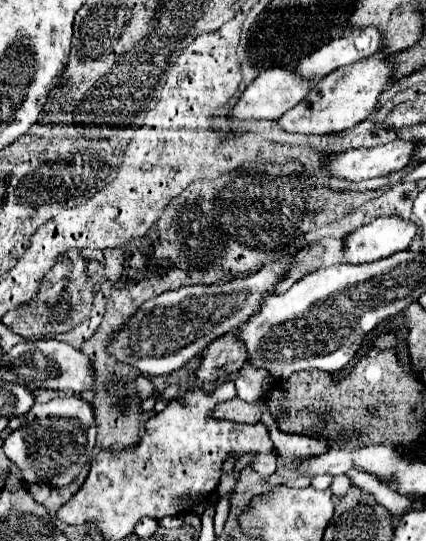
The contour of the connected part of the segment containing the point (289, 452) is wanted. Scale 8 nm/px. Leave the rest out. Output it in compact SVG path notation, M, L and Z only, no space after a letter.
M263 412L261 416L261 422L271 430L271 440L273 440L273 446L279 450L279 454L283 458L291 458L303 460L309 458L309 456L319 456L327 450L331 450L331 440L329 438L311 438L311 436L303 436L303 434L287 434L287 432L281 432L271 414Z

